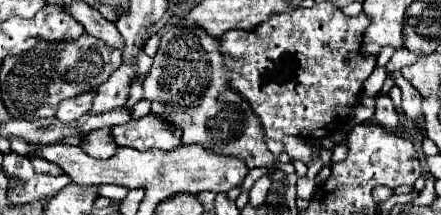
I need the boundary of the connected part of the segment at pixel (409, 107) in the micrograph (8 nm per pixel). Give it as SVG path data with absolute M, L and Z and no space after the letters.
M391 73L395 77L395 83L401 87L401 95L403 95L403 113L407 115L409 121L413 121L415 125L423 125L425 123L425 115L421 111L421 105L423 105L423 97L421 93L405 79L401 77L401 73Z

